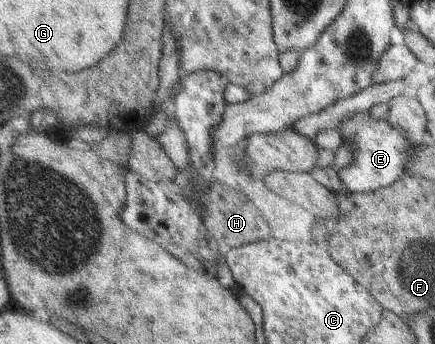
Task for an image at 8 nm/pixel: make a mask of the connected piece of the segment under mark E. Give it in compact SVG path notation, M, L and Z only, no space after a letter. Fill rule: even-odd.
M358 112L352 118L344 120L339 126L344 142L354 150L355 161L348 166L338 168L336 175L350 193L375 192L394 185L406 172L414 144L406 134L394 128L387 118L374 118L370 112Z

